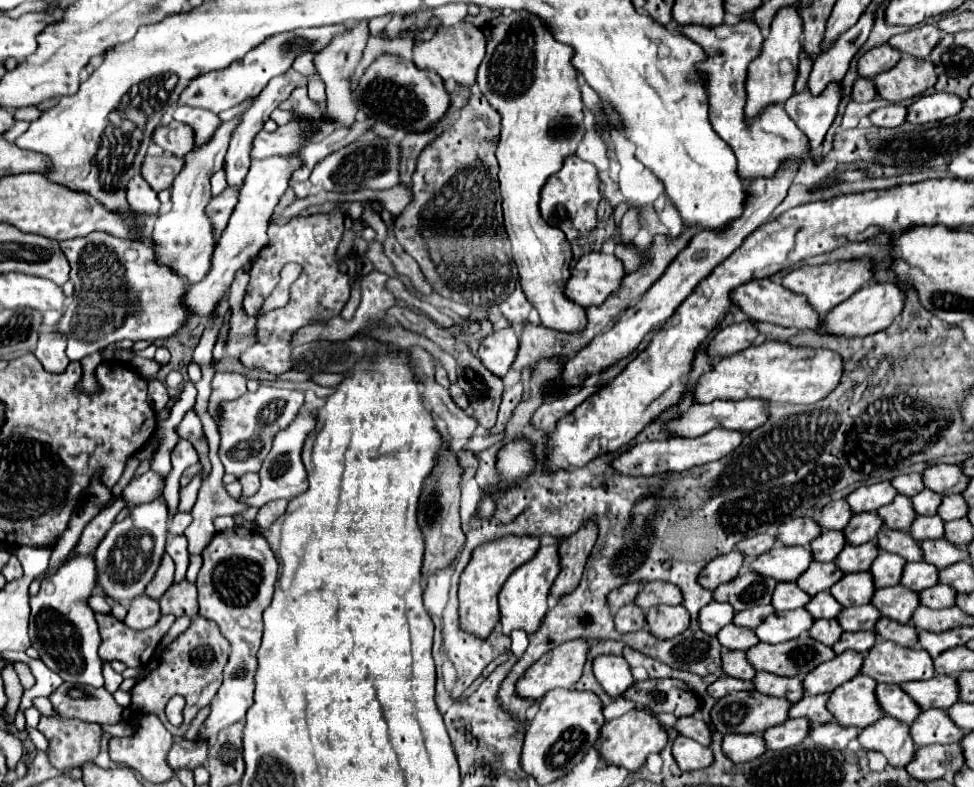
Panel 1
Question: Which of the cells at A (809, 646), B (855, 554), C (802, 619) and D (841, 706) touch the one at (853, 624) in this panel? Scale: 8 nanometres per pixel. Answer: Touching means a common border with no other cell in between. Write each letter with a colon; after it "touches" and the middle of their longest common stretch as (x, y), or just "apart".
A: apart
B: apart
C: apart
D: apart

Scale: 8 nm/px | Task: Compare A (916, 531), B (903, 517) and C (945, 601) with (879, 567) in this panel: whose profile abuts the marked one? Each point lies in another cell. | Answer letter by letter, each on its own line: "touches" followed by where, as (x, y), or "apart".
A: apart
B: apart
C: apart

